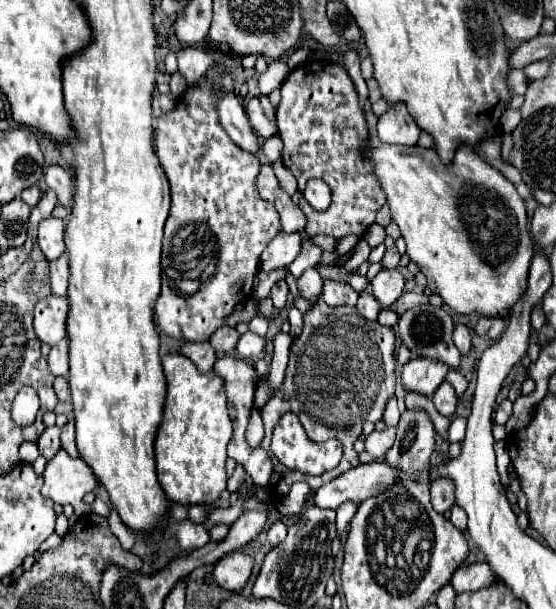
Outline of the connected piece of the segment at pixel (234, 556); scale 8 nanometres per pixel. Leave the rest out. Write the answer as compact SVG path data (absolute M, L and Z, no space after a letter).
M233 551L215 563L213 579L219 585L223 585L223 589L241 591L251 575L251 569L253 569L253 557Z

